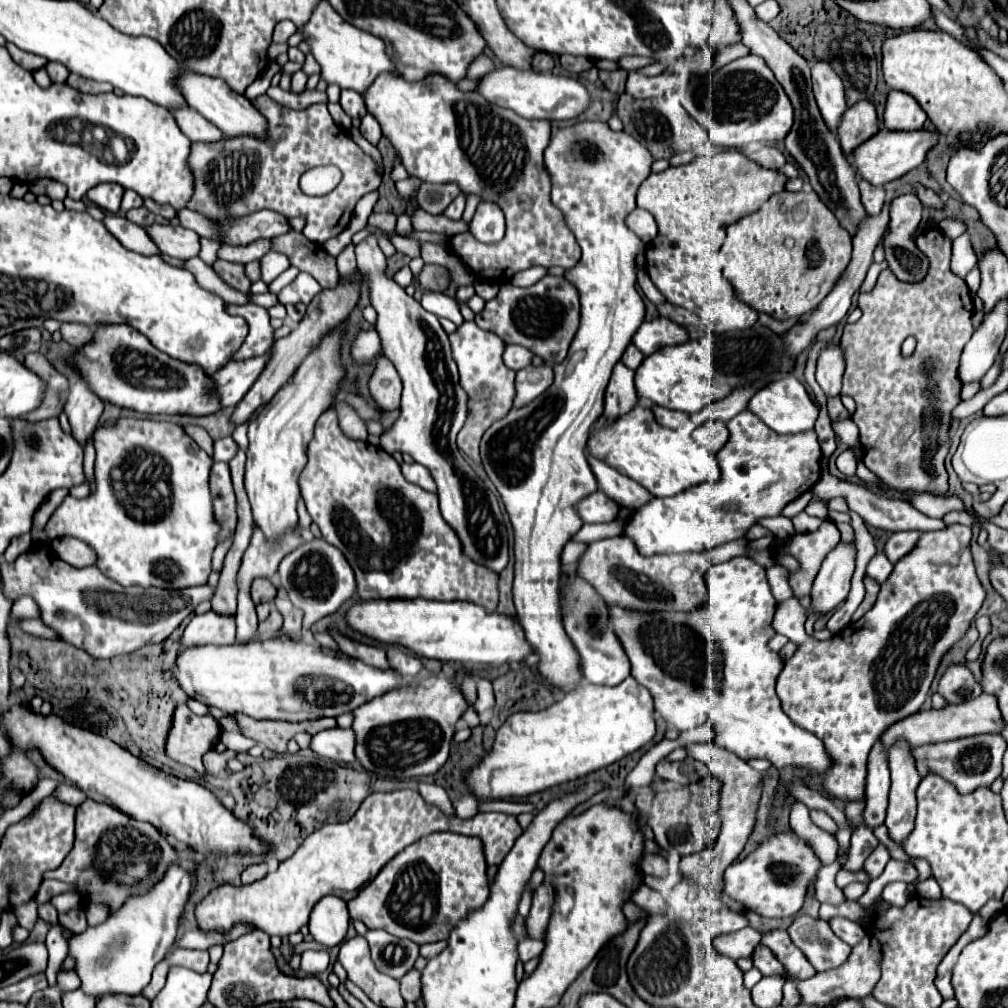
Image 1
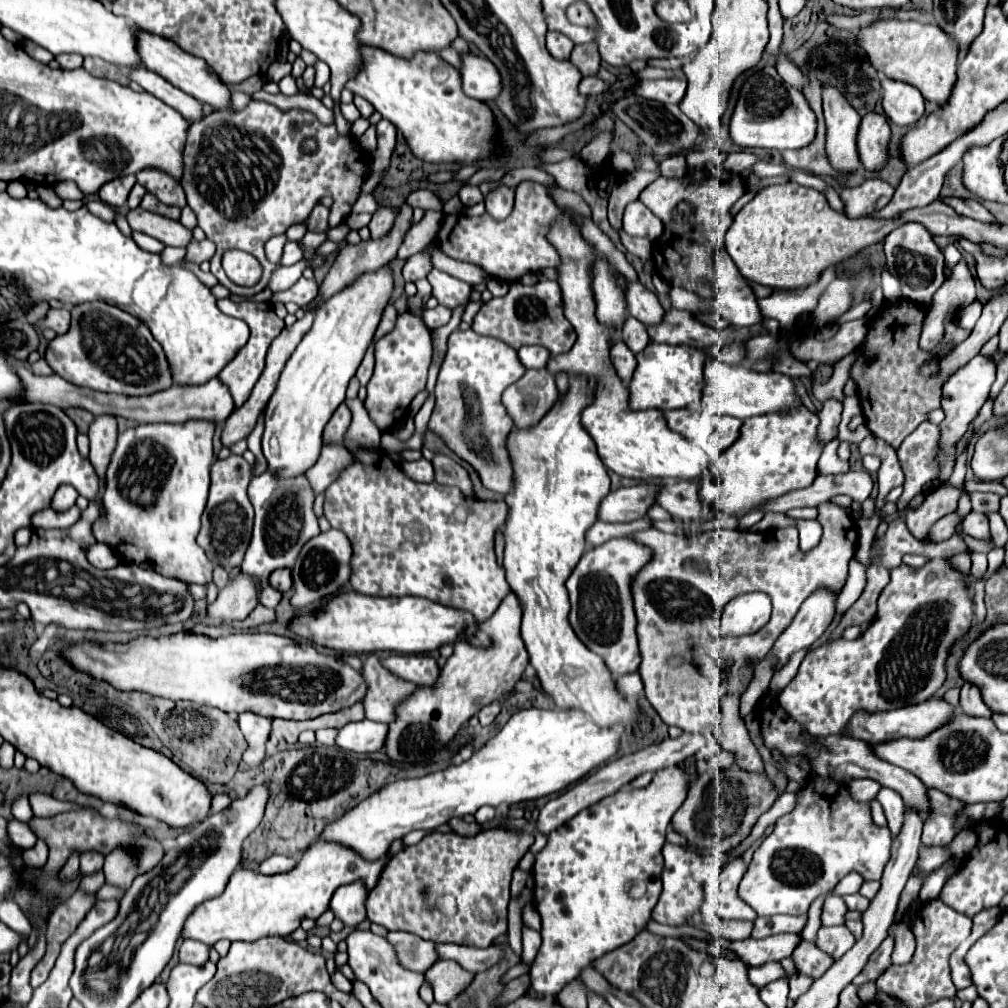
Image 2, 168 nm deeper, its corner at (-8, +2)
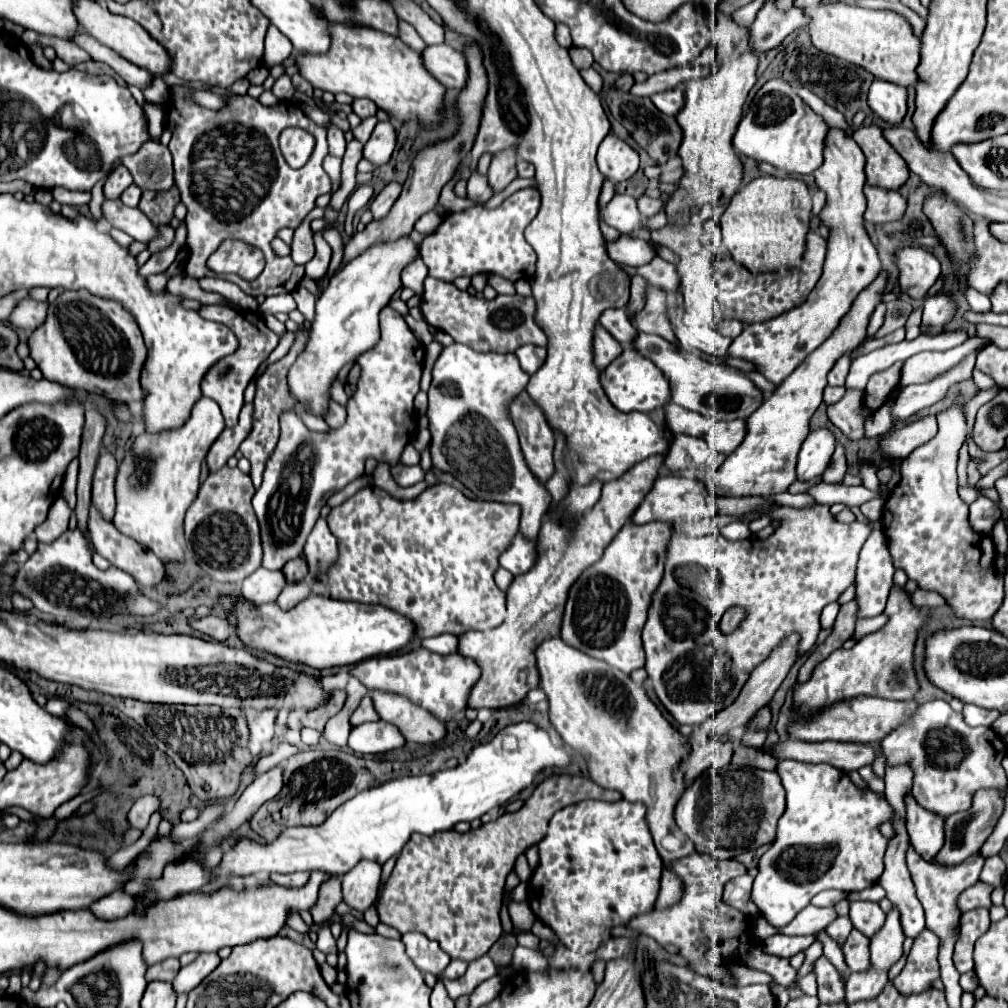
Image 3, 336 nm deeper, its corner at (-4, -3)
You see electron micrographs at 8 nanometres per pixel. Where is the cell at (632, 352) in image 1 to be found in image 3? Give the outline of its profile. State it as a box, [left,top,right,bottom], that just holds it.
[600,308,638,346]

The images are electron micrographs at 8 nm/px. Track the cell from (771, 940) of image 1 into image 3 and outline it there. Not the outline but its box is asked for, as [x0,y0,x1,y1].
[814,956,844,1002]

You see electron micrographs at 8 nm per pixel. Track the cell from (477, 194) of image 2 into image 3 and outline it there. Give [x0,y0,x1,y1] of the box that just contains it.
[466,172,492,204]

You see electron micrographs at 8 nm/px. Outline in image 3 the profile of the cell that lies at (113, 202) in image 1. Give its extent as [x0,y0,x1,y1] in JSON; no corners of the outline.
[104,164,132,200]

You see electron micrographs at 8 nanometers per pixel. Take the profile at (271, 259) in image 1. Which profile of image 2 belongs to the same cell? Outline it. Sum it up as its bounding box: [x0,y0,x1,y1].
[282,241,304,265]

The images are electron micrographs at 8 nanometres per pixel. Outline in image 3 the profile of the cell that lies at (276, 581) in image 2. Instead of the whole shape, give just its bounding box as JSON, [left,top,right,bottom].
[282,558,308,584]

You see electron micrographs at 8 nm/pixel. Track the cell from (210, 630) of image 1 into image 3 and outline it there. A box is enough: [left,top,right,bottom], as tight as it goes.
[240,568,286,604]

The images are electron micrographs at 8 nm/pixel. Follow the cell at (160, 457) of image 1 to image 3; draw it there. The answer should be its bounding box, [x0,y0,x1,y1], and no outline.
[112,398,224,562]

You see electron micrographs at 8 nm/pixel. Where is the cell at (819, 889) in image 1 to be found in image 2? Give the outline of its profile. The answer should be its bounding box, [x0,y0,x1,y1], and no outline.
[844,893,870,913]

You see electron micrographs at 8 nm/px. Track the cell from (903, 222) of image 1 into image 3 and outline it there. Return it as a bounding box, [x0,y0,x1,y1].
[894,246,940,300]

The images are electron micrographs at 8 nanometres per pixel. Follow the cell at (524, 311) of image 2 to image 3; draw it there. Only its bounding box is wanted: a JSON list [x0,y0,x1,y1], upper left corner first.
[422,276,548,352]

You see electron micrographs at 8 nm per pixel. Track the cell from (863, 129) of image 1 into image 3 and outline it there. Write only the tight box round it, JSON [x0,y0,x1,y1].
[852,126,906,190]

